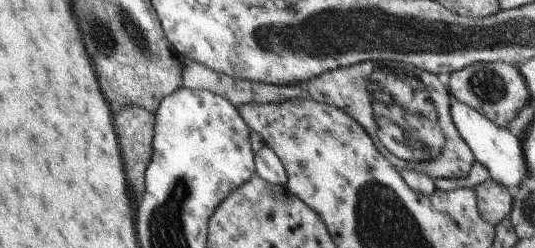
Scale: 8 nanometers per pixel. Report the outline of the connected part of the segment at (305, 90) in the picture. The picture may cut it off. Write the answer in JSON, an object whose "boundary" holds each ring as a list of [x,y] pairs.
{"boundary":[[[191,59],[184,61],[184,63],[182,87],[201,89],[218,94],[226,98],[237,110],[243,105],[274,105],[291,99],[303,99],[325,103],[346,111],[365,129],[381,156],[384,156],[400,173],[407,169],[419,171],[431,178],[466,177],[471,170],[471,166],[477,160],[470,146],[467,146],[466,141],[459,134],[454,119],[451,118],[451,94],[449,93],[448,81],[443,76],[415,69],[413,64],[387,62],[387,60],[365,61],[357,65],[323,73],[321,77],[315,77],[307,83],[285,86],[266,85],[265,83],[238,79],[211,70],[210,67],[203,66],[203,63],[198,63]]]}

